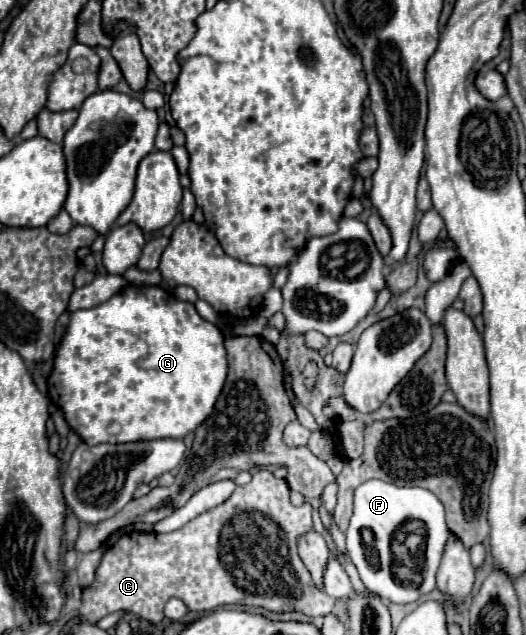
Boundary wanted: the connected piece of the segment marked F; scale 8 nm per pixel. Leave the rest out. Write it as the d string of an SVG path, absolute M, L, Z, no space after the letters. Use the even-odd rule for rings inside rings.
M368 480L356 488L354 514L346 530L346 550L364 586L380 598L408 604L432 592L448 538L450 530L444 520L444 504L430 490L380 480ZM404 526L406 536L400 532ZM370 548L376 550L378 558L370 556Z

